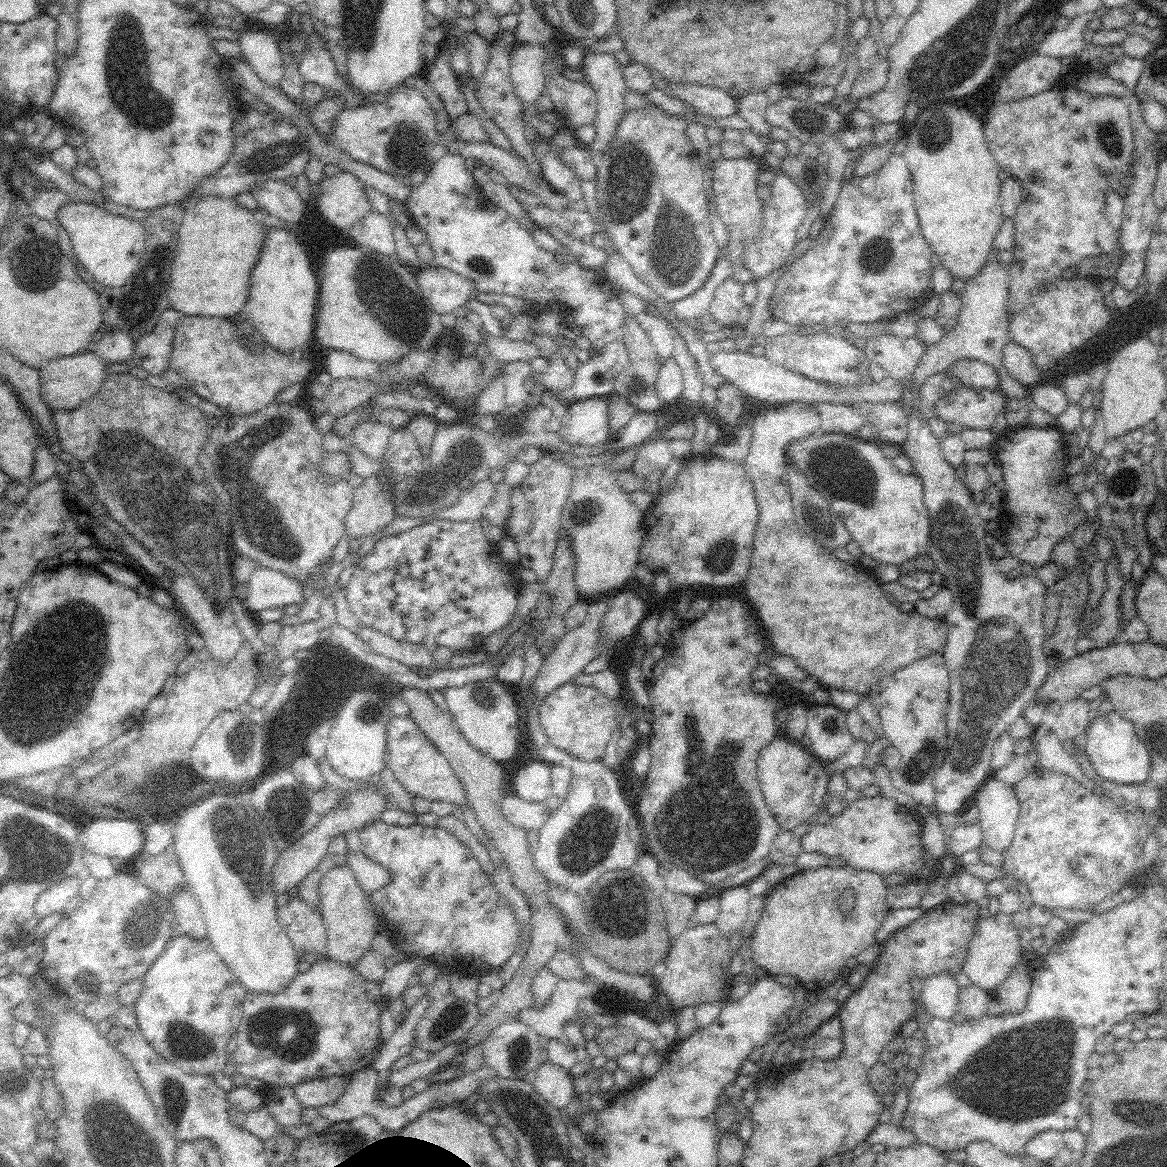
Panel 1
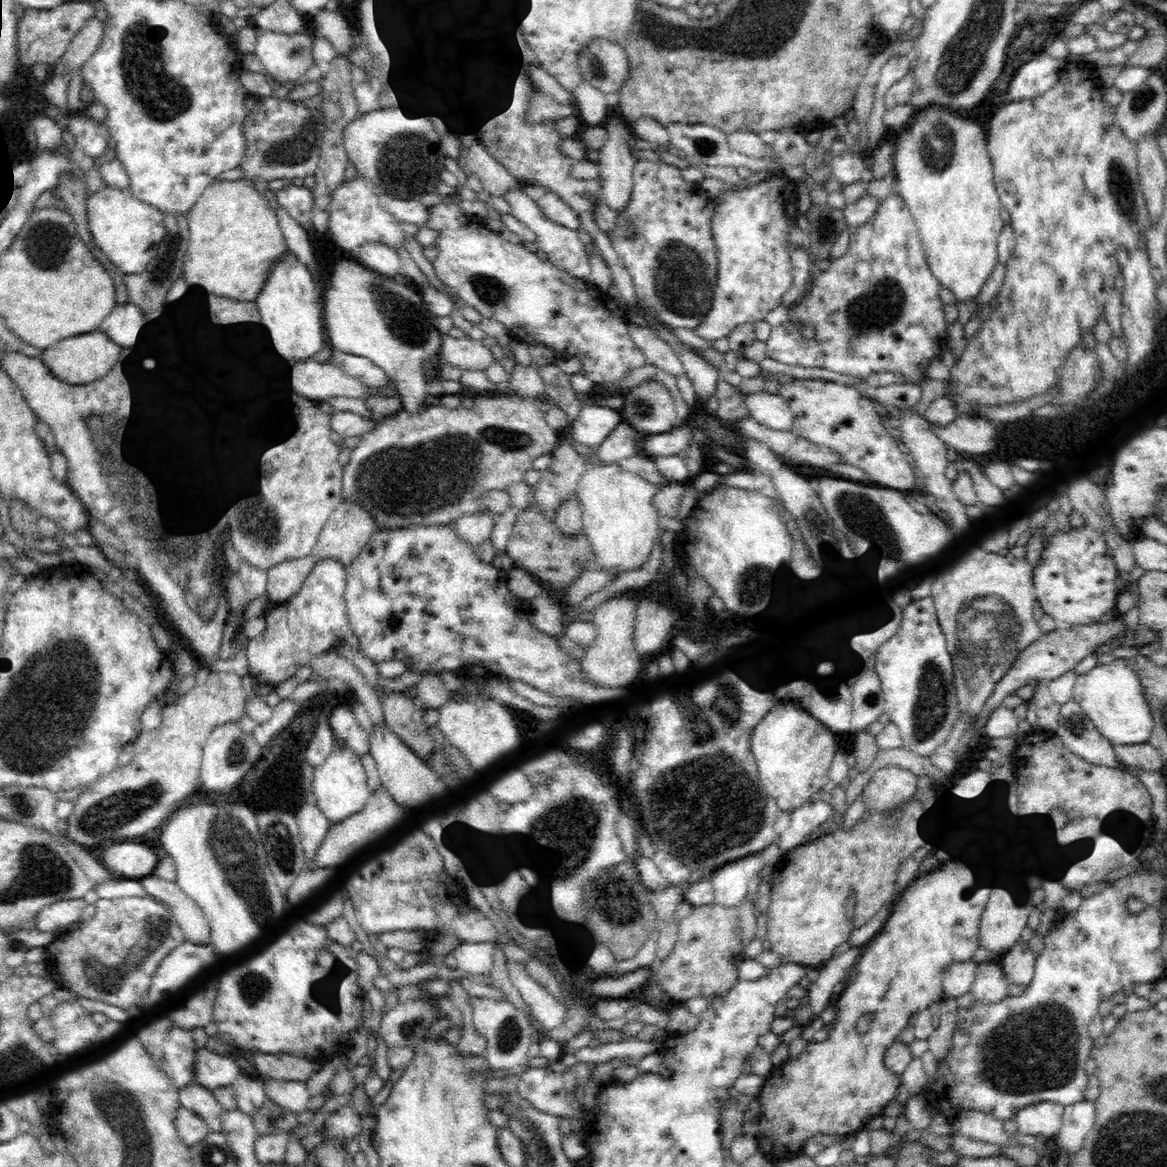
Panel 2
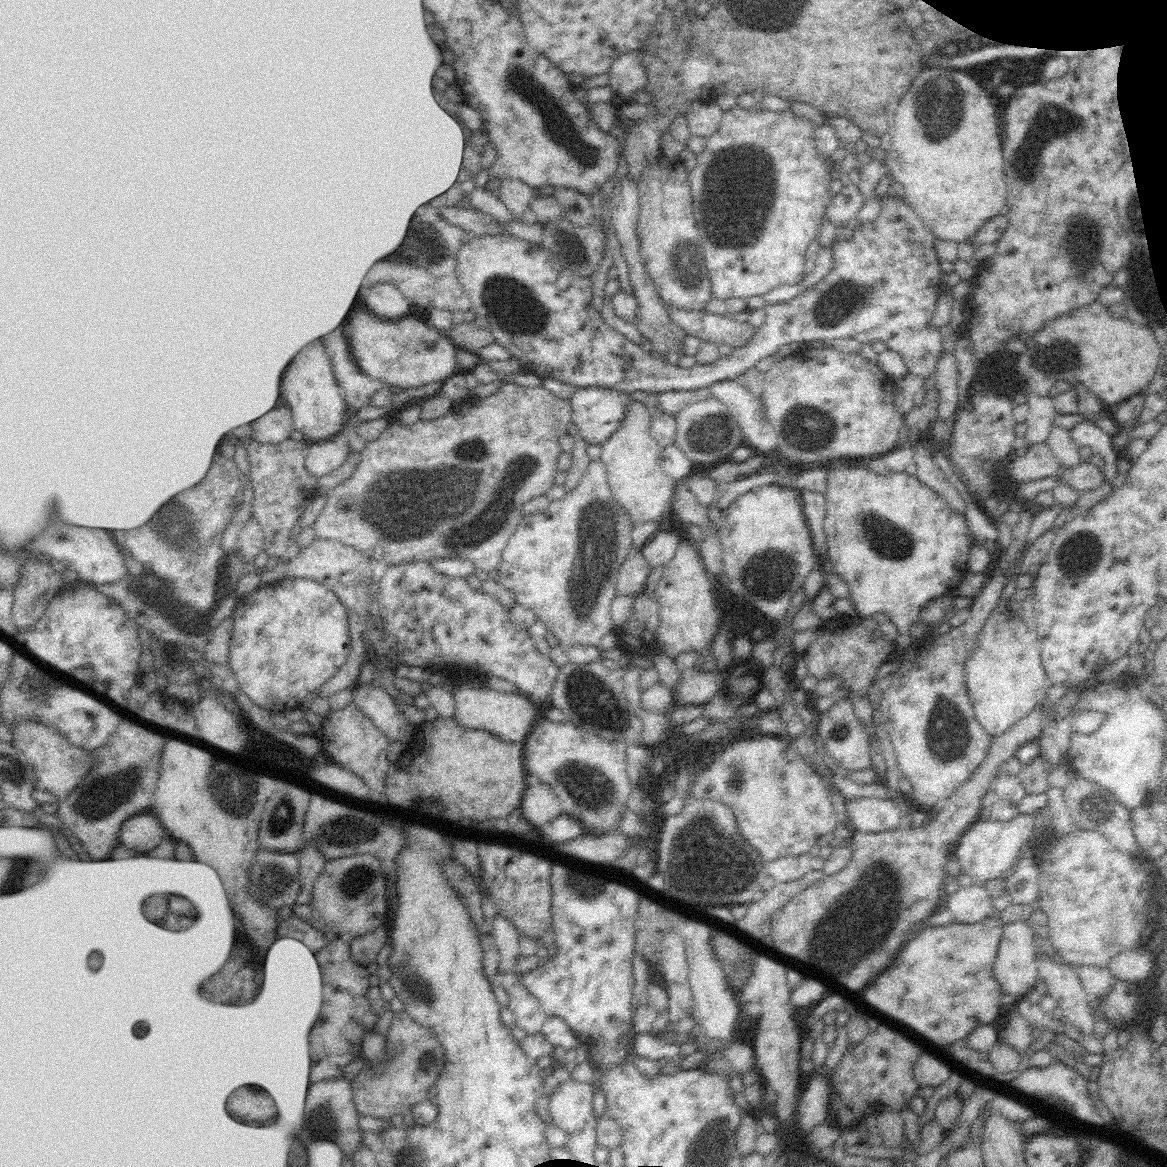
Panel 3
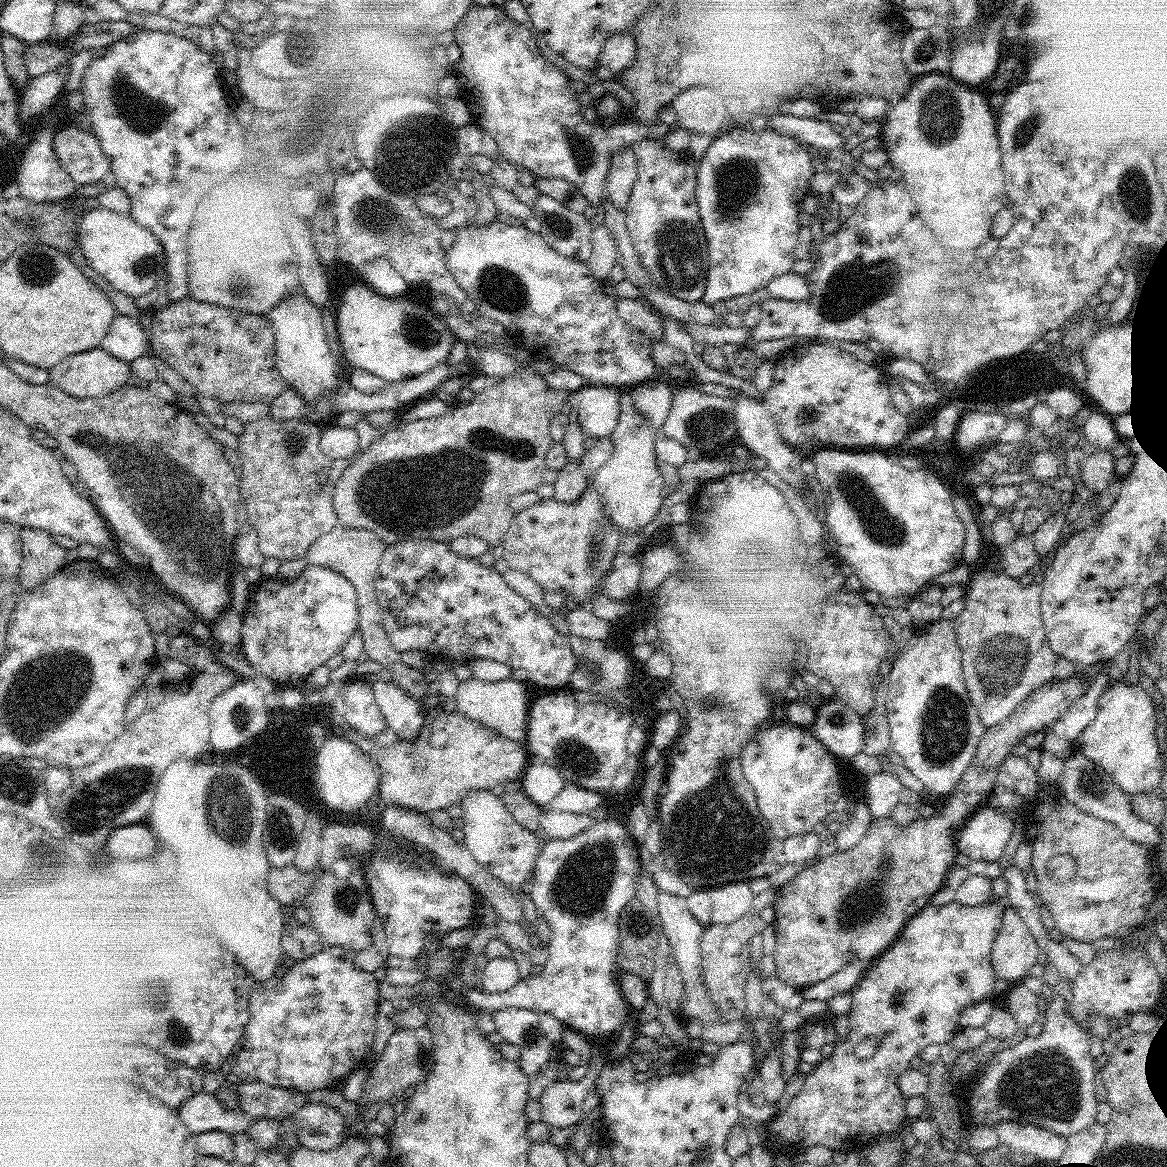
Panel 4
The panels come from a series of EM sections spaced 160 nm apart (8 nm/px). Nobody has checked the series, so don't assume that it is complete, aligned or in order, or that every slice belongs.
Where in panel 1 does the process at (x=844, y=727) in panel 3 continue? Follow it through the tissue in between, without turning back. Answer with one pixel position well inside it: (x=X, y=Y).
(x=827, y=727)

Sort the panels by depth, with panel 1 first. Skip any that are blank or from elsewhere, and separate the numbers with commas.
1, 2, 4, 3

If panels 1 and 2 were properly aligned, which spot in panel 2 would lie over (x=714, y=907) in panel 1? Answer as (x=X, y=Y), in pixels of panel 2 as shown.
(x=711, y=889)

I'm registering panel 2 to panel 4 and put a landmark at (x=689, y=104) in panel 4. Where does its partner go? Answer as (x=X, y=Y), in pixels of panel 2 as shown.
(x=696, y=142)

